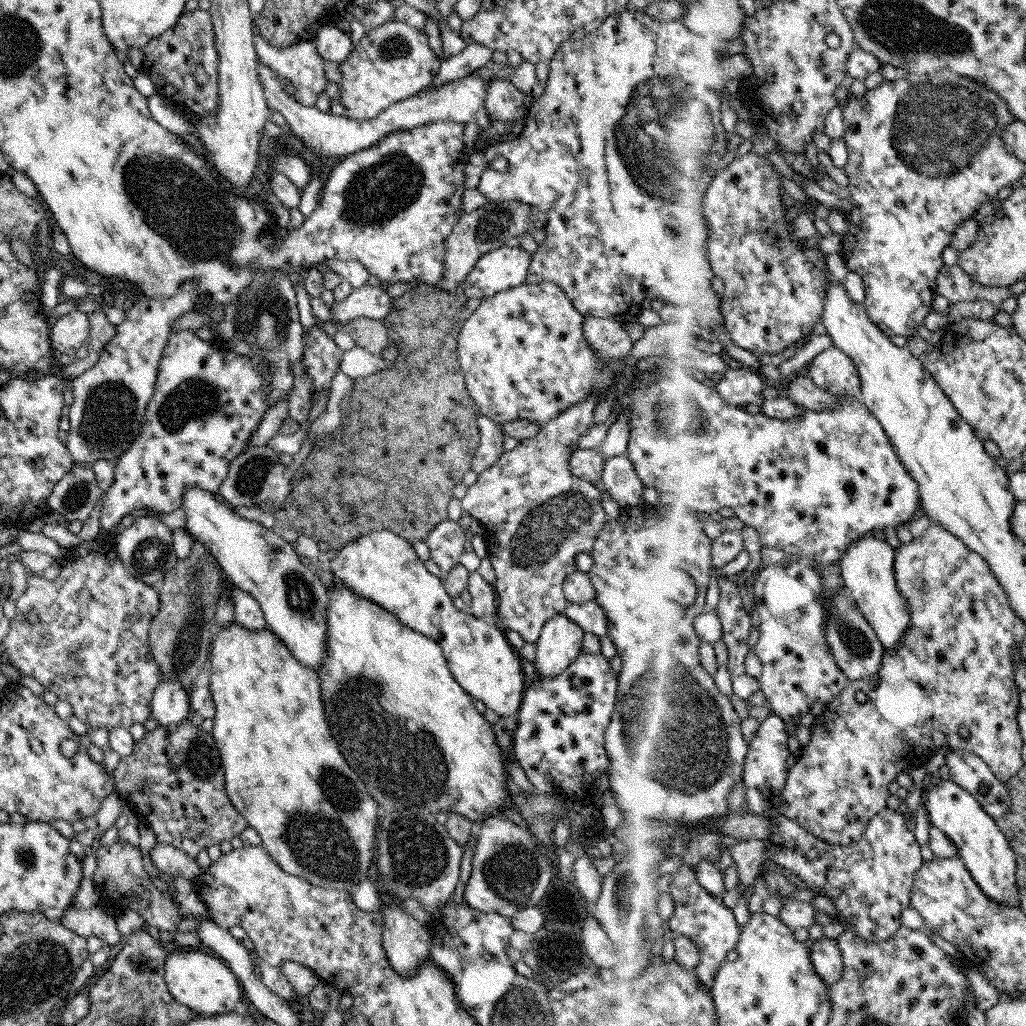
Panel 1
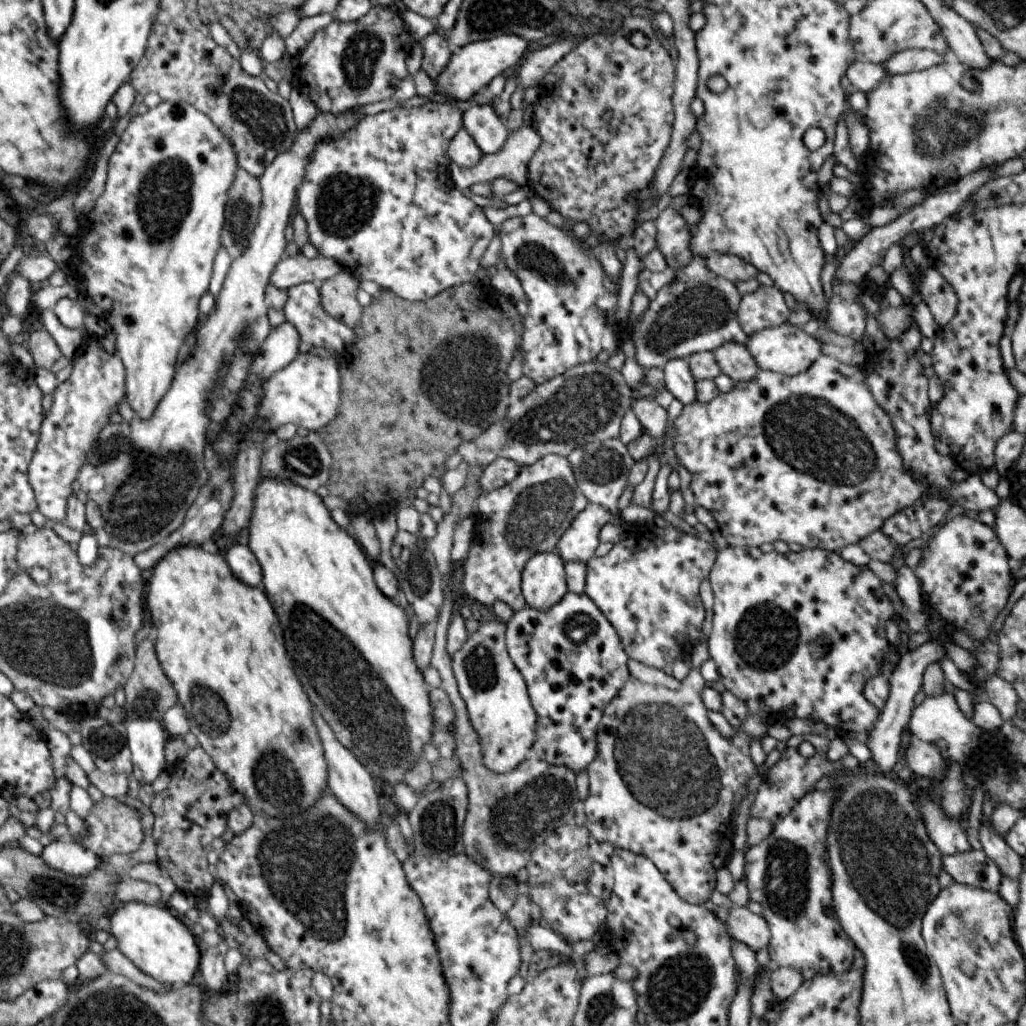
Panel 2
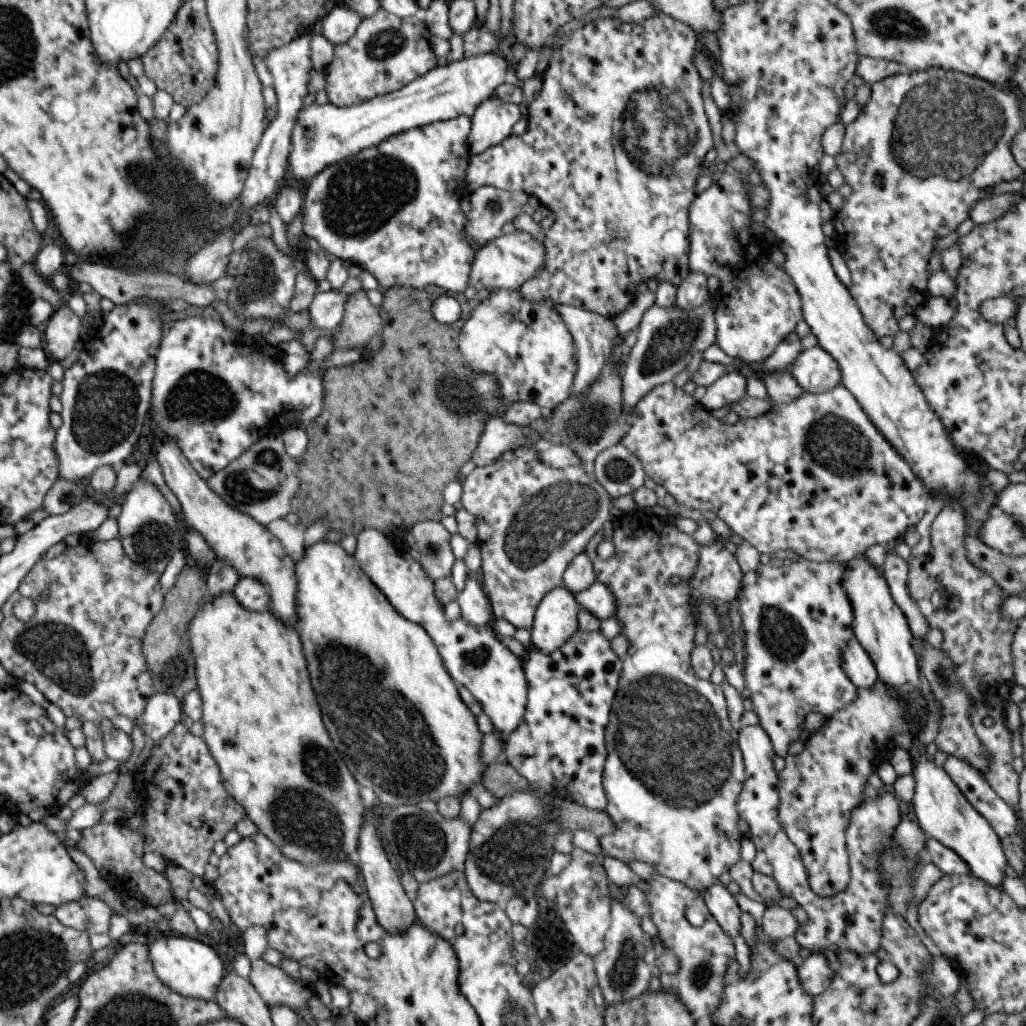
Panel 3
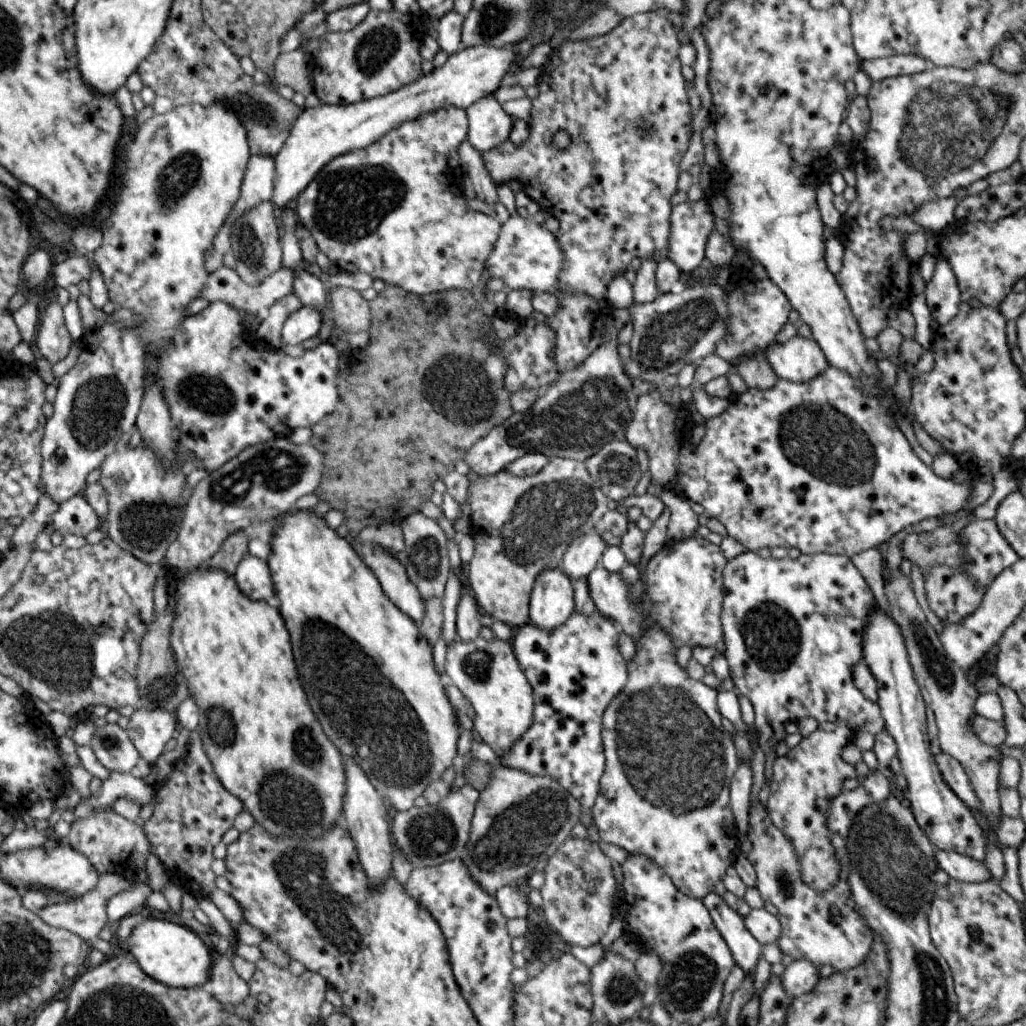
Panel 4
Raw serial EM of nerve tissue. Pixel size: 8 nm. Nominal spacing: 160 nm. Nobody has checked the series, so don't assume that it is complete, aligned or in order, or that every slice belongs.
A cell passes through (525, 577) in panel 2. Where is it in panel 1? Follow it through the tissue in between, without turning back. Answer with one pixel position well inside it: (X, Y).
(561, 644)

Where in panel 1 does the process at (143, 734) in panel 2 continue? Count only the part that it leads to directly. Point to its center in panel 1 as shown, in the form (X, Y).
(171, 705)

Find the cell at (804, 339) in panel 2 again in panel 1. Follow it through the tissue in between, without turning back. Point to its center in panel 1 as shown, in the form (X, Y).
(831, 372)

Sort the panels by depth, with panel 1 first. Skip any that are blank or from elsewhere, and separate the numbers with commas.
1, 3, 4, 2

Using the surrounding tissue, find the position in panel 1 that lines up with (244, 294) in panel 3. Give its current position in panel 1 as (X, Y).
(244, 299)

